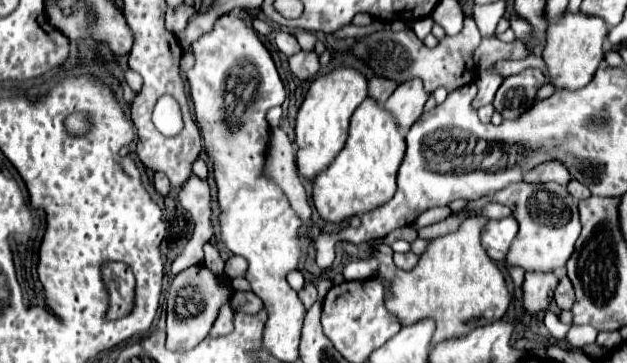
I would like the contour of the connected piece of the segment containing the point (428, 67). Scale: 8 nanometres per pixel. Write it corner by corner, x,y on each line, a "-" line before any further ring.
467,16
465,18
465,26
463,30
453,36
453,38
443,38
435,48
427,48
411,28
405,30
379,30
373,32
365,38
361,38
355,44
355,56
359,56
361,60
365,60
377,74
397,80
397,82
405,82
411,78
421,78
425,84
427,92
433,92
437,86
445,86
449,92
463,86
465,84
465,74
467,74
467,84
475,80
475,68
471,62
471,52
475,50
475,46
479,44
481,34
479,28
475,26
473,18

